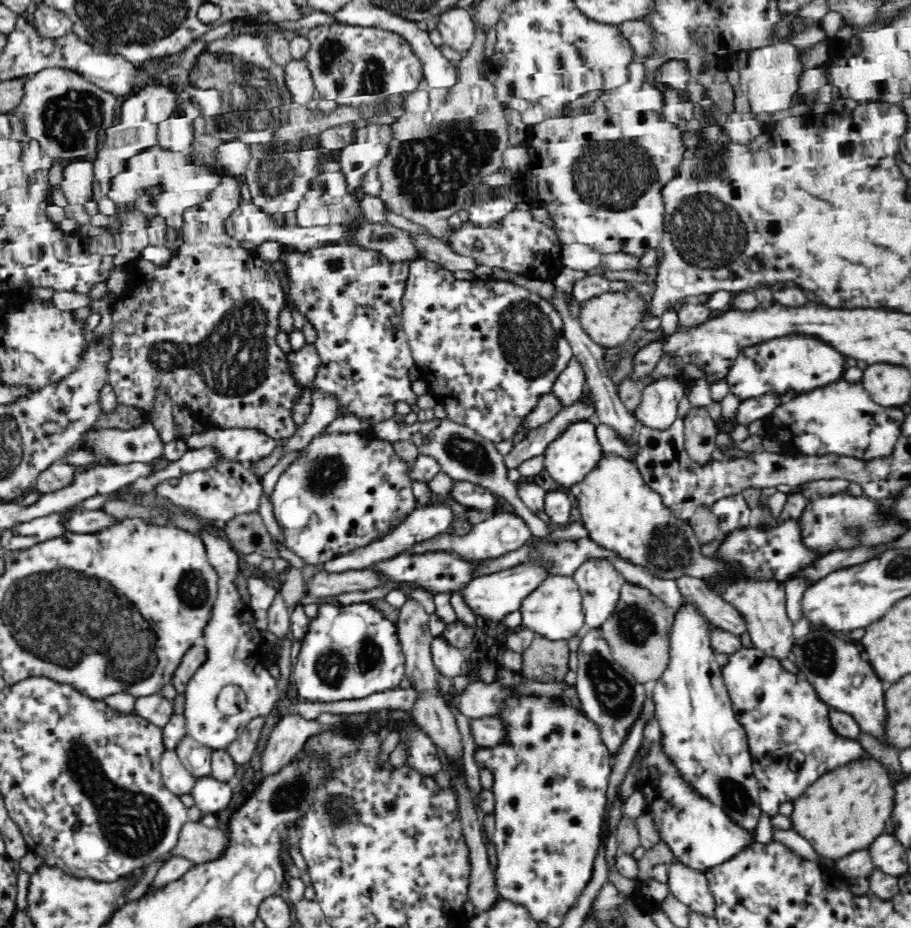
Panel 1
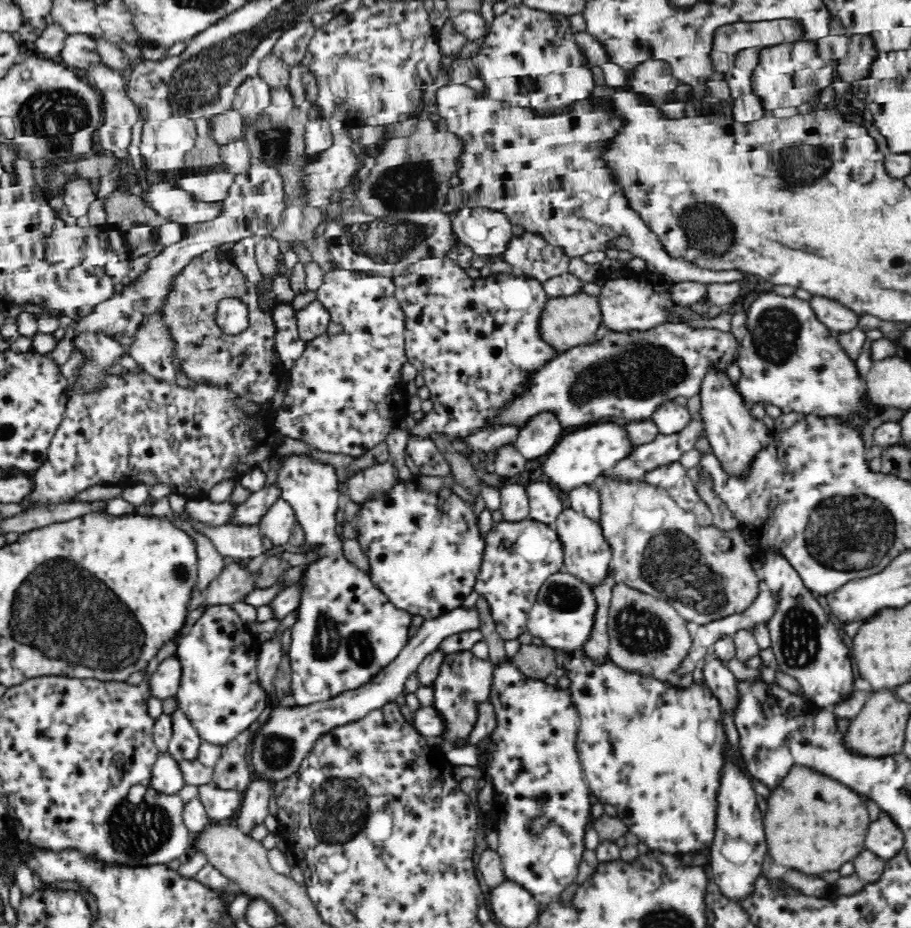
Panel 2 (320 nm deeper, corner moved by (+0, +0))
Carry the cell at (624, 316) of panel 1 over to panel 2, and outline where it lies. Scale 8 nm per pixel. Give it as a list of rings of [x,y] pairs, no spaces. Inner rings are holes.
[[[578,293],[551,298],[546,303],[545,311],[542,312],[542,337],[560,353],[581,345],[593,344],[597,342],[596,332],[602,326],[602,318],[604,315],[602,315],[601,300],[597,296]]]

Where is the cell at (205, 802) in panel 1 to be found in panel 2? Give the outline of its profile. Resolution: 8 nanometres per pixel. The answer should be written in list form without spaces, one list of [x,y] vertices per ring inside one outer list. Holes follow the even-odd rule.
[[[213,783],[198,787],[198,797],[204,805],[207,816],[212,820],[212,823],[236,818],[240,807],[238,803],[238,791],[218,788],[218,785]]]

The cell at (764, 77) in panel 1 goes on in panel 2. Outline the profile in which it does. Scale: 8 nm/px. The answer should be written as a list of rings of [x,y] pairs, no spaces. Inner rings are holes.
[[[804,41],[777,44],[763,48],[759,51],[759,61],[752,71],[751,89],[761,100],[762,108],[765,111],[776,110],[776,108],[790,108],[790,106],[800,106],[804,102],[811,102],[817,92],[832,84],[834,67],[836,62],[820,58],[814,41]]]

